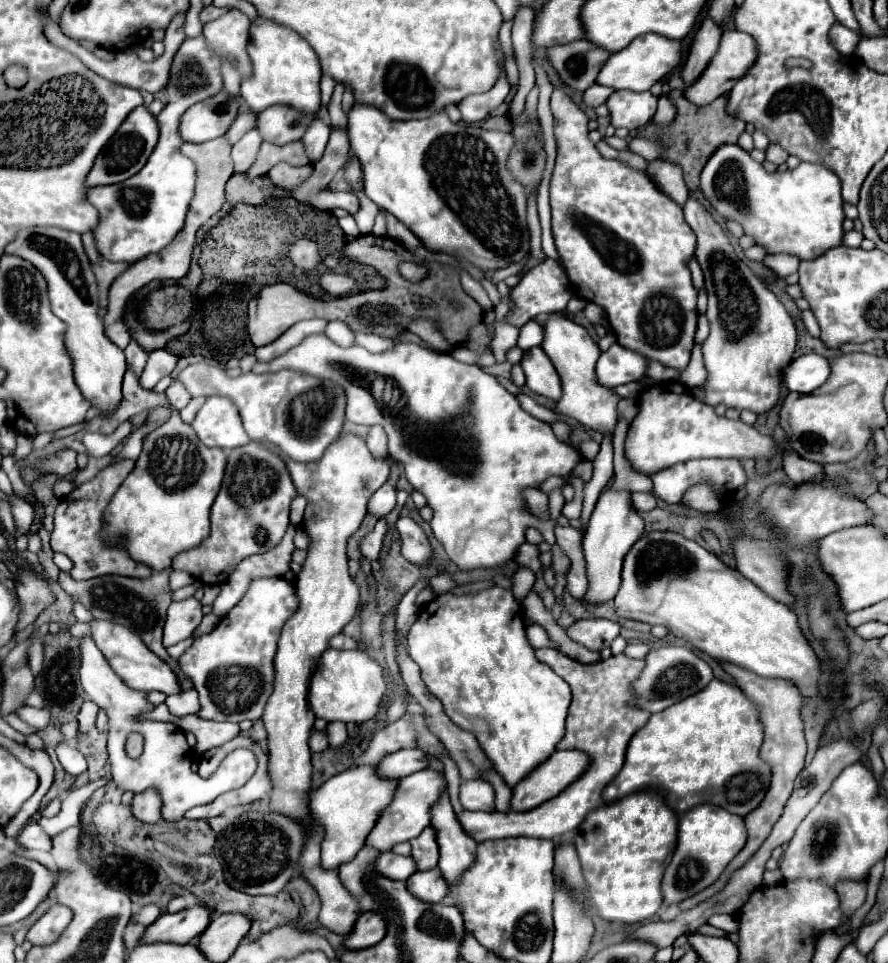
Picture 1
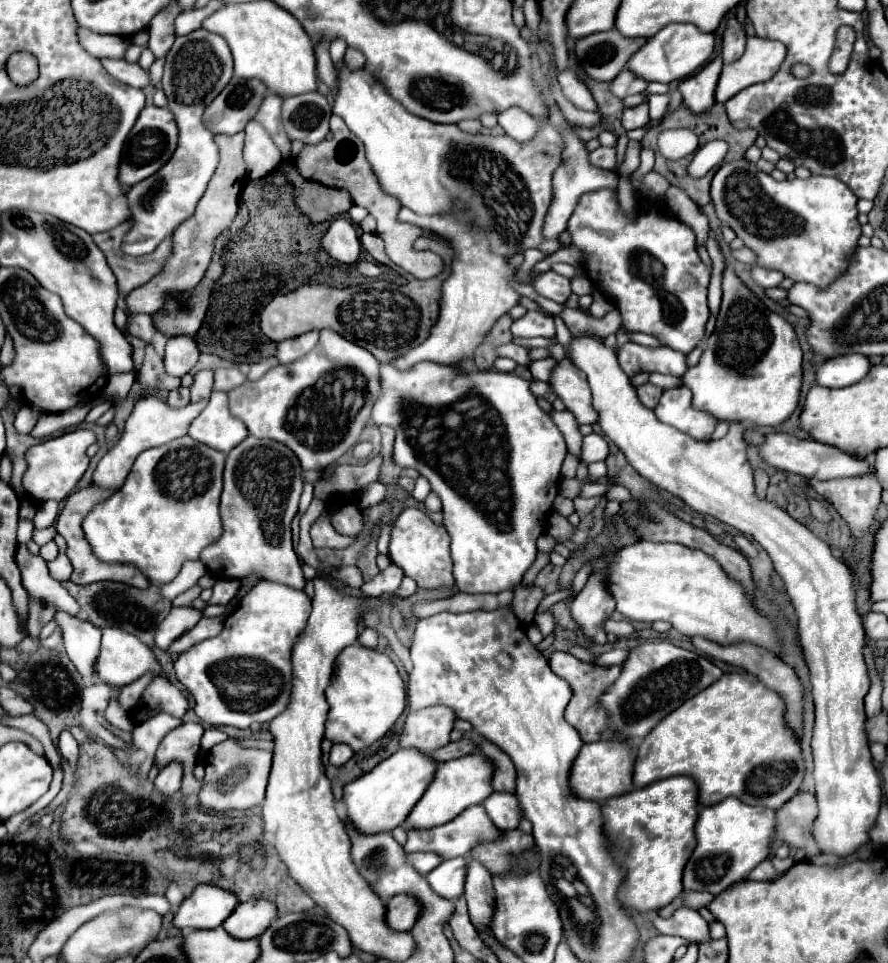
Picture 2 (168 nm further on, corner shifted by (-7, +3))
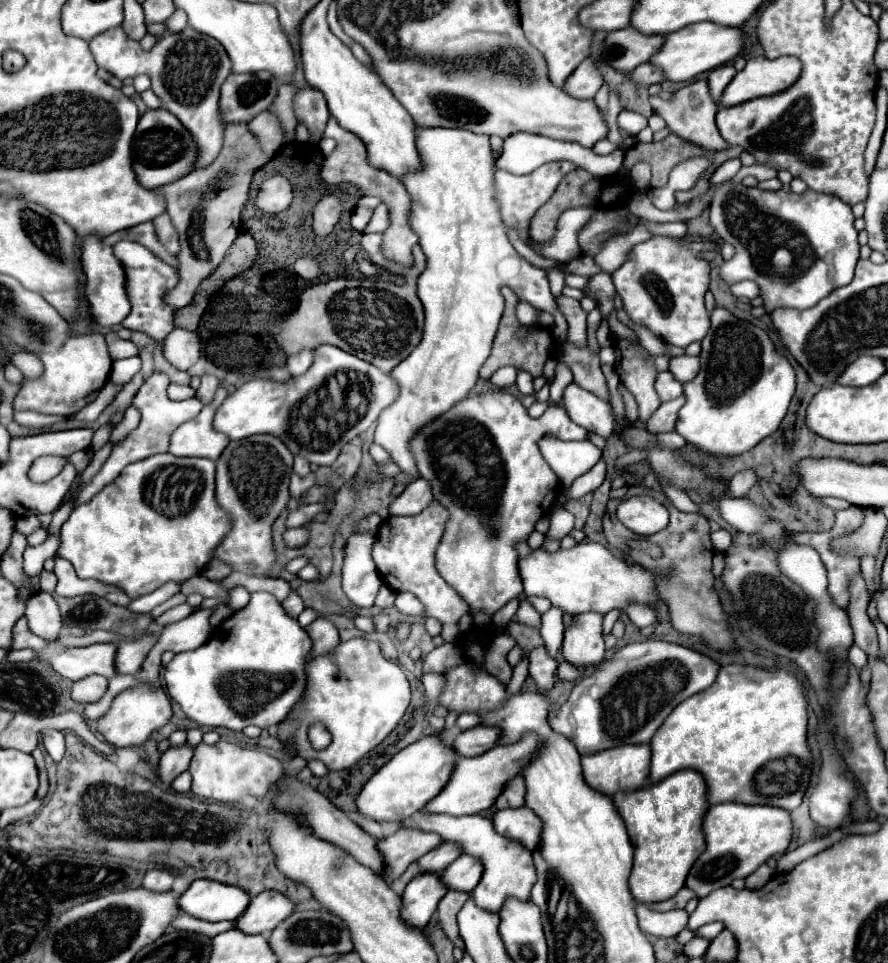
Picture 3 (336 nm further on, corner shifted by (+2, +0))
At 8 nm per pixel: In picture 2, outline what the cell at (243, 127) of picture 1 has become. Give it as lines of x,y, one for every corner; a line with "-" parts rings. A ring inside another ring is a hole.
267,95
265,101
261,103
261,109
255,113
253,121
261,123
267,129
267,133
271,135
275,145
281,149
283,159
287,159
289,151
291,151
291,141
285,135
285,129
283,129
283,123
281,123
281,97

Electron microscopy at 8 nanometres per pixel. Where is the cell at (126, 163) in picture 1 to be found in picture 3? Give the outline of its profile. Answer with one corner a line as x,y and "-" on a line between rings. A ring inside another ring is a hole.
148,110
136,128
134,136
134,172
144,188
160,188
160,182
176,182
194,170
198,160
198,144
192,134
168,110

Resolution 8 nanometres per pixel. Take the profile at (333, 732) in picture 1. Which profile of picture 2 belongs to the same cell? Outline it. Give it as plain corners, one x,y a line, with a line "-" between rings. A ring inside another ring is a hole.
335,743
331,747
331,763
333,765
347,763
351,759
351,755
353,755
353,749
349,745
345,745
345,743

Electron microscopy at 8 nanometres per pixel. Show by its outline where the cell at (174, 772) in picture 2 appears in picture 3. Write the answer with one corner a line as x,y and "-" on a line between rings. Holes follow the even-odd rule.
184,744
184,748
168,748
160,758
158,774
162,782
170,784
178,774
182,774
188,768
192,756
194,756
194,748
188,744

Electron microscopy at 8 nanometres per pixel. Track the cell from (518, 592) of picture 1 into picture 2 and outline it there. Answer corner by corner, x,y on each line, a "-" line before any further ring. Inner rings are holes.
549,610
539,613
534,617
534,623
539,627
544,637
551,634
555,627
555,620

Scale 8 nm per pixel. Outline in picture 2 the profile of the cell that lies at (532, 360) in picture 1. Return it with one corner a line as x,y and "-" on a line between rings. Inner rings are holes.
569,359
555,363
549,385
579,423
593,425
597,421
597,413
591,407
591,393
585,373
581,373
581,369
577,369

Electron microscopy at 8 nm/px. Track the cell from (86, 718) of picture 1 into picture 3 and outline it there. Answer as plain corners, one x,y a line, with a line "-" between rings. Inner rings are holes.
88,676
88,678
80,680
80,682
74,682
72,698
76,702
82,702
82,704
96,702
106,692
106,686
108,686
108,680
104,676

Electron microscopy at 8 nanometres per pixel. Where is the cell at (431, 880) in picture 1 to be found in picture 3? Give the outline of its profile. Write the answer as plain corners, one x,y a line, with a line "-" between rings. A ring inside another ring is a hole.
460,856
440,876
442,876
442,882
448,886
448,890
472,892
472,888
476,888
476,884
480,882
482,872
484,868
480,860
476,860
474,856

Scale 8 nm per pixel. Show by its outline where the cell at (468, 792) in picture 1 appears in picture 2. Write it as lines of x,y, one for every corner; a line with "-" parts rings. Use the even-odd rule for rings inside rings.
491,793
483,803
483,809
489,813
491,821
499,829
517,829
519,819
523,817
521,809
517,807
517,799
511,793

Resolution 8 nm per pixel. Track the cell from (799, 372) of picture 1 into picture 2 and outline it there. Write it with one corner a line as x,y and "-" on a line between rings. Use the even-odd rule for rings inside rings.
841,355
829,357
815,371
815,383
821,387
847,387
865,377
871,363
865,355

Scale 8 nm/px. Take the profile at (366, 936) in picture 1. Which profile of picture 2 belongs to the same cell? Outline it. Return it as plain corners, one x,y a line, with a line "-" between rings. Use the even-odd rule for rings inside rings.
397,895
387,901
387,913
385,913
385,923
393,931
409,931
413,923
417,921
417,915
421,913
421,907
417,905
415,899
407,895

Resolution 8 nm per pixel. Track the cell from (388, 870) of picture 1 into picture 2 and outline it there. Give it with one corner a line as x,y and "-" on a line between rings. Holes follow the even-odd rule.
407,853
405,857
409,861
409,865
413,865
417,869
417,873
427,875
431,869
435,869
441,863
441,857
437,857
435,853

